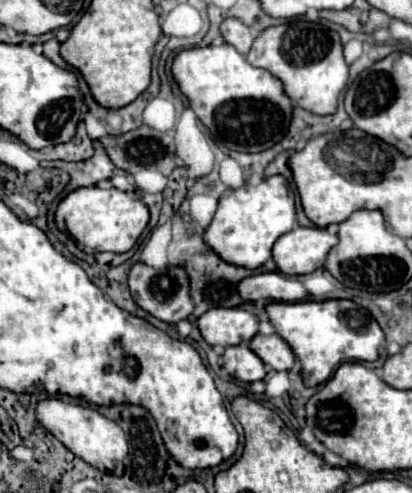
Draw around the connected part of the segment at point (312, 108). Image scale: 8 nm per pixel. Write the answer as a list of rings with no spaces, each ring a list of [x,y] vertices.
[[[294,19],[276,27],[266,27],[252,43],[246,61],[254,67],[262,67],[278,77],[286,89],[286,95],[300,105],[302,109],[314,115],[332,115],[338,105],[338,95],[346,87],[348,65],[342,55],[342,43],[336,31],[304,21]]]

